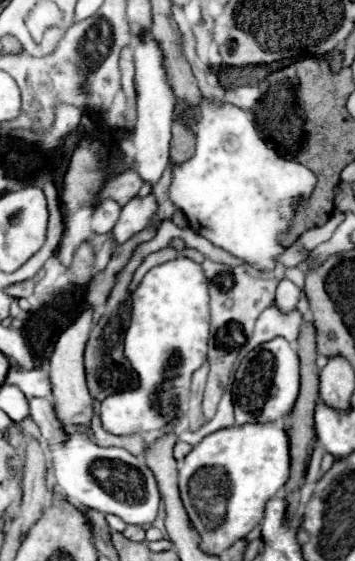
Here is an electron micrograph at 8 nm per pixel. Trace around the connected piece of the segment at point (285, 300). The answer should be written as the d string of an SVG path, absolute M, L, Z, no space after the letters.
M281 279L277 285L277 293L275 293L275 301L273 305L281 311L281 313L291 313L297 309L297 303L301 299L301 289L289 281L289 279Z

